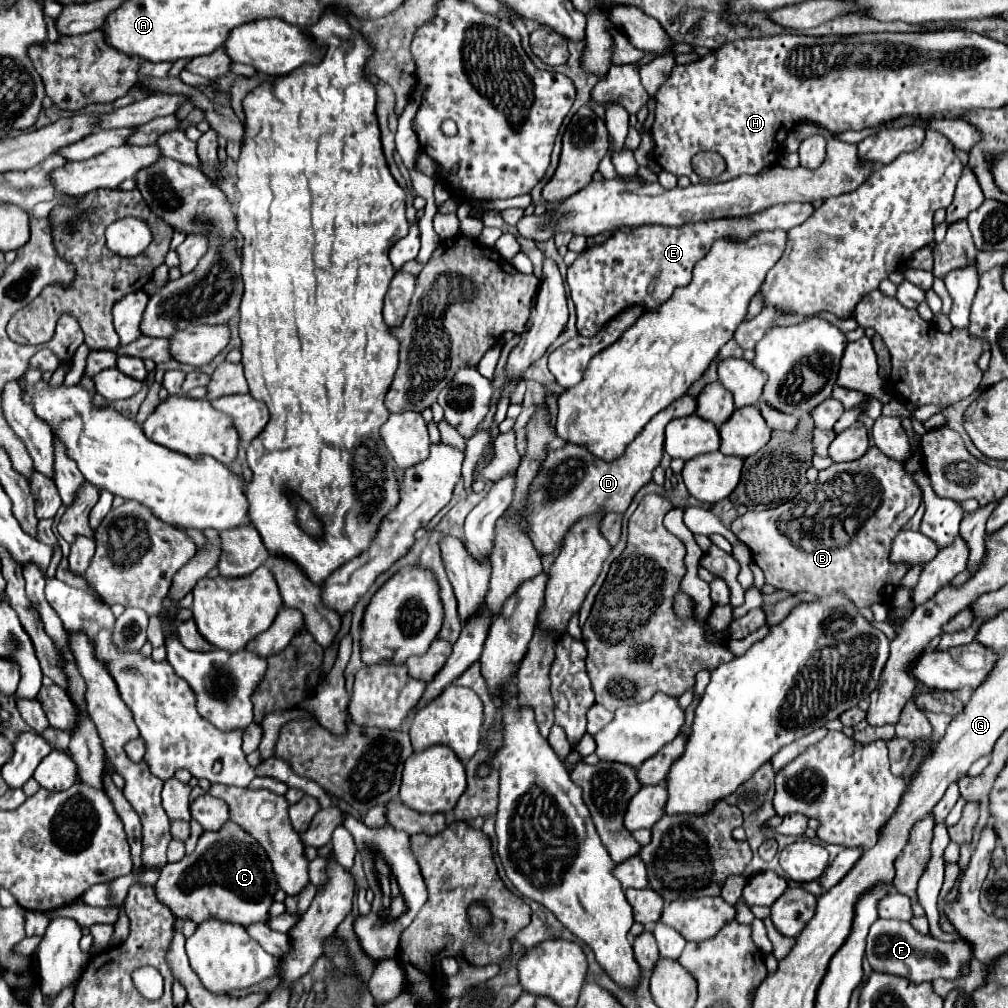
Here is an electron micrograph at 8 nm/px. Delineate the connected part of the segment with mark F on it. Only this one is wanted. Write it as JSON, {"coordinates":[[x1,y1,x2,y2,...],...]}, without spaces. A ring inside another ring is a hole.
{"coordinates":[[877,919,867,935,865,957,869,959,873,971,901,975,911,979,913,983,923,983,923,981,935,981,939,977,957,979,961,975,963,965,967,965,973,959,973,947,959,937,947,943,929,935,921,935,907,921]]}

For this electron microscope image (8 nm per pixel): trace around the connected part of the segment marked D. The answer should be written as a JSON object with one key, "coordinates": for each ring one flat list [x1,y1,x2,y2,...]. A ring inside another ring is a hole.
{"coordinates":[[685,393,677,403,671,403,661,415,655,415,629,443,625,449,625,455,621,459,615,459,613,463,605,463,603,459,597,459,585,451,585,447,569,445,565,449,549,453,545,459,545,471,539,471,537,479,533,481,531,493,529,493,529,507,527,507,527,519,529,519,529,535,533,545,541,555,551,553,565,537,567,529,581,519,583,515,595,513,595,511,617,511,623,513,631,505,635,493,651,481,651,475,655,467,661,463,663,457,663,433,665,425,675,417,685,417,695,413,695,397]]}

